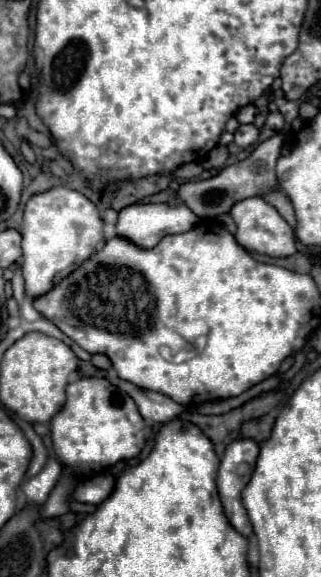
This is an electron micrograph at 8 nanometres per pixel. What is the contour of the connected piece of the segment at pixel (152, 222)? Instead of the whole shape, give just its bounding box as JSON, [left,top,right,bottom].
[117,203,197,249]

